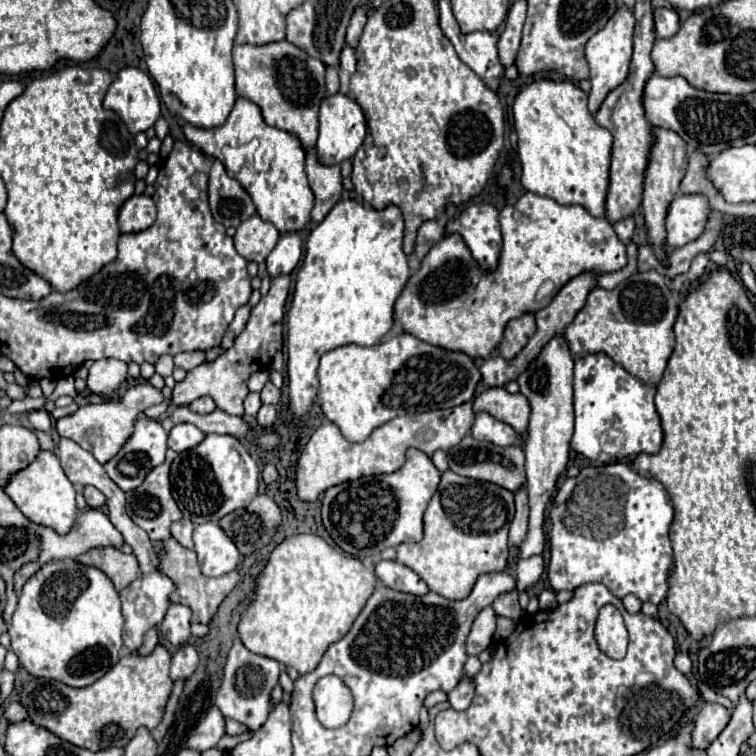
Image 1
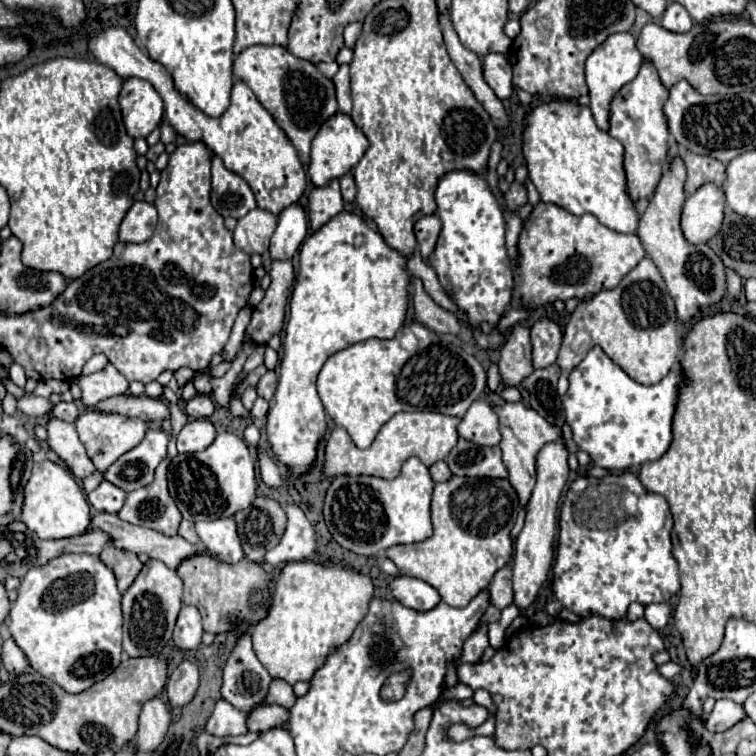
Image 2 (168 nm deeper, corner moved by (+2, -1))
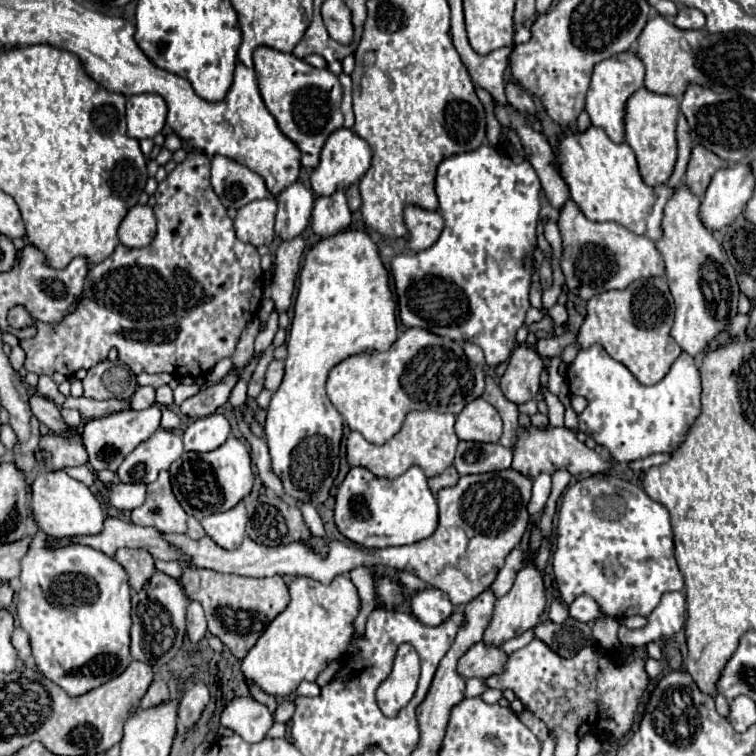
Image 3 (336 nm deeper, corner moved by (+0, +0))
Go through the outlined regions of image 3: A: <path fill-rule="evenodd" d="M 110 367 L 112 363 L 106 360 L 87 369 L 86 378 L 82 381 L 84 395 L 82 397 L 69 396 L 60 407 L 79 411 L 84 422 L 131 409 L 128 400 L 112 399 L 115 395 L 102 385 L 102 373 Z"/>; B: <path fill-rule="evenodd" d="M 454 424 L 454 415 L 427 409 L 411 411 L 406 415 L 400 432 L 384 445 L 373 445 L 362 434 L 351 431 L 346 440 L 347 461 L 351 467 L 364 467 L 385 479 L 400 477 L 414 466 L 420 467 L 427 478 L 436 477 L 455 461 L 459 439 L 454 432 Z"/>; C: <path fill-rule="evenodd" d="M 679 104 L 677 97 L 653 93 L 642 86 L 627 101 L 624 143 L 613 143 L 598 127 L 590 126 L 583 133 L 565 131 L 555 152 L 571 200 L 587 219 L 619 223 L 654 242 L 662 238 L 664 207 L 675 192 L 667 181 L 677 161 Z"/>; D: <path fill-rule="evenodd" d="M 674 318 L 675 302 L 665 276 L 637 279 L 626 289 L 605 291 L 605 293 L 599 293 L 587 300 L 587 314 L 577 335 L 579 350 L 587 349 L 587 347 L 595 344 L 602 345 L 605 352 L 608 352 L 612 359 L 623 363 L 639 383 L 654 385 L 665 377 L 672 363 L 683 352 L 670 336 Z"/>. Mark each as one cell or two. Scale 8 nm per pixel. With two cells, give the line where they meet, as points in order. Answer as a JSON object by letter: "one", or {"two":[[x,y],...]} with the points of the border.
{"A":{"two":[[83,396],[95,399],[111,399]]},"B":"one","C":{"two":[[624,142],[633,150],[641,178],[652,186],[661,183],[666,184]]},"D":"one"}

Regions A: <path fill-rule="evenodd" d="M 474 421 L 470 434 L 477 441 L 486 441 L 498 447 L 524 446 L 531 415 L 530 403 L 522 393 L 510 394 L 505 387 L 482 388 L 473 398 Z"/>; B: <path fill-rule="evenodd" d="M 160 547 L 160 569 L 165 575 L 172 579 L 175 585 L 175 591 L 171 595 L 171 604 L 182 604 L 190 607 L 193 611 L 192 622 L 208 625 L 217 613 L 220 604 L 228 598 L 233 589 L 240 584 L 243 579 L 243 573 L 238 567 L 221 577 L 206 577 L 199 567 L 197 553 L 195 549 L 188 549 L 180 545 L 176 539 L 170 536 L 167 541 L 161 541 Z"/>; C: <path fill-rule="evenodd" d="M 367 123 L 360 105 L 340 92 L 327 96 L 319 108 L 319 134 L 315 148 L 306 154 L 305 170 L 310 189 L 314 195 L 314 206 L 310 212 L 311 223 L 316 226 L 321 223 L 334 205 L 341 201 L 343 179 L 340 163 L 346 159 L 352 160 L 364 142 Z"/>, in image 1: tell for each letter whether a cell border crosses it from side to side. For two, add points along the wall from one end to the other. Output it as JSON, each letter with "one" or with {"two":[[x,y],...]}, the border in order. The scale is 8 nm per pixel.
{"A":{"two":[[474,413],[480,411],[489,412],[495,418],[508,424],[516,433],[517,443]]},"B":"one","C":{"two":[[315,148],[317,160],[321,164],[338,166]]}}

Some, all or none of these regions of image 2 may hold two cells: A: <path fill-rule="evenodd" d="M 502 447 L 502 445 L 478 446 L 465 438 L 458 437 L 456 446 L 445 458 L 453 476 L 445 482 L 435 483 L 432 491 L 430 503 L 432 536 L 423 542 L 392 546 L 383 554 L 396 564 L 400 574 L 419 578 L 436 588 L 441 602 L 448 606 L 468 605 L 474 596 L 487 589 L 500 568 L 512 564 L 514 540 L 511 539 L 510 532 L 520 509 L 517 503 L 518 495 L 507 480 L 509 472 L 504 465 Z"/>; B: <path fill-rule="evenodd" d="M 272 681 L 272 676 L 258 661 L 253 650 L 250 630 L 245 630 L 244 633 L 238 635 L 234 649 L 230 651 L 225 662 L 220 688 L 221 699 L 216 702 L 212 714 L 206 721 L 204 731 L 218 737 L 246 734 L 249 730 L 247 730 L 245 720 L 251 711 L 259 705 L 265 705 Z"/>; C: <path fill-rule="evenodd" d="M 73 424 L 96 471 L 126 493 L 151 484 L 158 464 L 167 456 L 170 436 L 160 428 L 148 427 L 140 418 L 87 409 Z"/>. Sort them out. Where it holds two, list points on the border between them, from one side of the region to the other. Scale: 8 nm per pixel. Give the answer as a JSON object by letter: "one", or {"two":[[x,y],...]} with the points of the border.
{"A":{"two":[[453,475],[480,477],[506,479]]},"B":{"two":[[221,699],[237,709],[249,712]]},"C":{"two":[[148,427],[137,444],[122,453],[102,472]]}}

